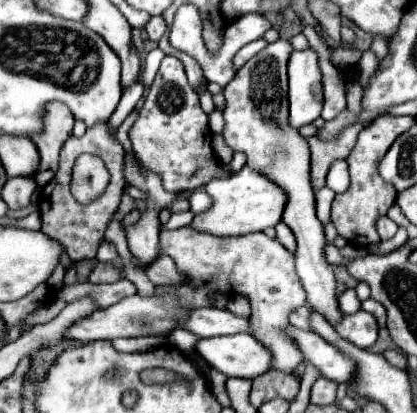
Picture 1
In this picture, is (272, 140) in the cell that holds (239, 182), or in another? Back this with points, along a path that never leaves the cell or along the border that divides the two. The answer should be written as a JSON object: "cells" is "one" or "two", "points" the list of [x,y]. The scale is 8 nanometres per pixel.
{"cells":"two","points":[[246,164],[265,174],[285,190],[285,193],[288,195],[288,203],[282,217]]}

